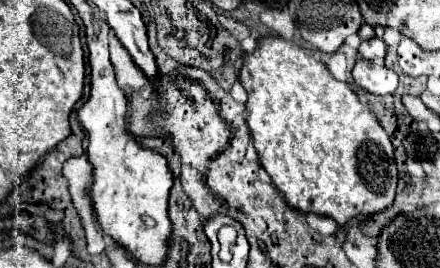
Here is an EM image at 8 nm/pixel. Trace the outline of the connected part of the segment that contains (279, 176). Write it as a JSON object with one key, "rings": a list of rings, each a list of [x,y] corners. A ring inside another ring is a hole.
{"rings":[[[264,36],[258,40],[258,46],[254,52],[246,52],[244,54],[244,63],[240,69],[239,81],[244,90],[248,92],[248,102],[246,102],[246,110],[248,110],[248,128],[252,132],[252,140],[254,140],[254,148],[258,152],[258,160],[262,164],[262,168],[272,176],[274,186],[284,194],[288,206],[298,208],[302,212],[314,212],[314,214],[322,214],[322,216],[330,216],[334,218],[340,226],[348,224],[350,220],[362,220],[372,212],[380,212],[384,208],[388,208],[394,200],[396,194],[396,182],[398,182],[398,170],[396,170],[396,162],[394,162],[394,150],[390,144],[388,134],[384,132],[384,128],[380,126],[380,122],[374,118],[374,114],[370,112],[368,104],[362,104],[358,100],[358,96],[350,90],[350,86],[346,82],[336,80],[330,70],[318,62],[316,58],[308,56],[304,52],[304,48],[300,48],[298,44],[284,40],[280,36]]]}

